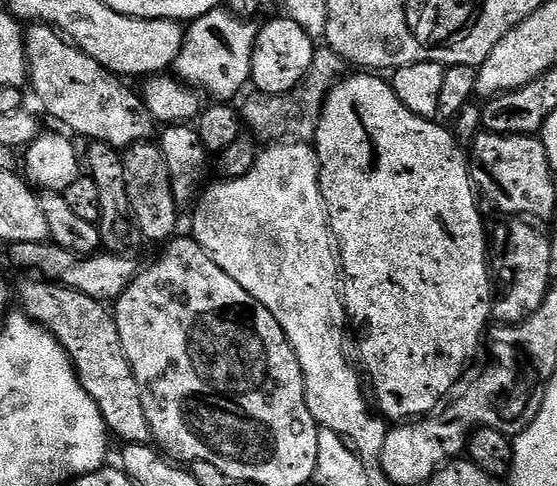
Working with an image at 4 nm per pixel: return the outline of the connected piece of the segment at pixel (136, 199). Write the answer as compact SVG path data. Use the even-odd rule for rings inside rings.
M149 140L139 142L136 146L128 147L123 161L127 176L129 206L133 209L137 230L146 243L168 243L178 233L177 213L179 213L179 207L171 188L171 176L167 168L167 160L163 156L160 145Z

